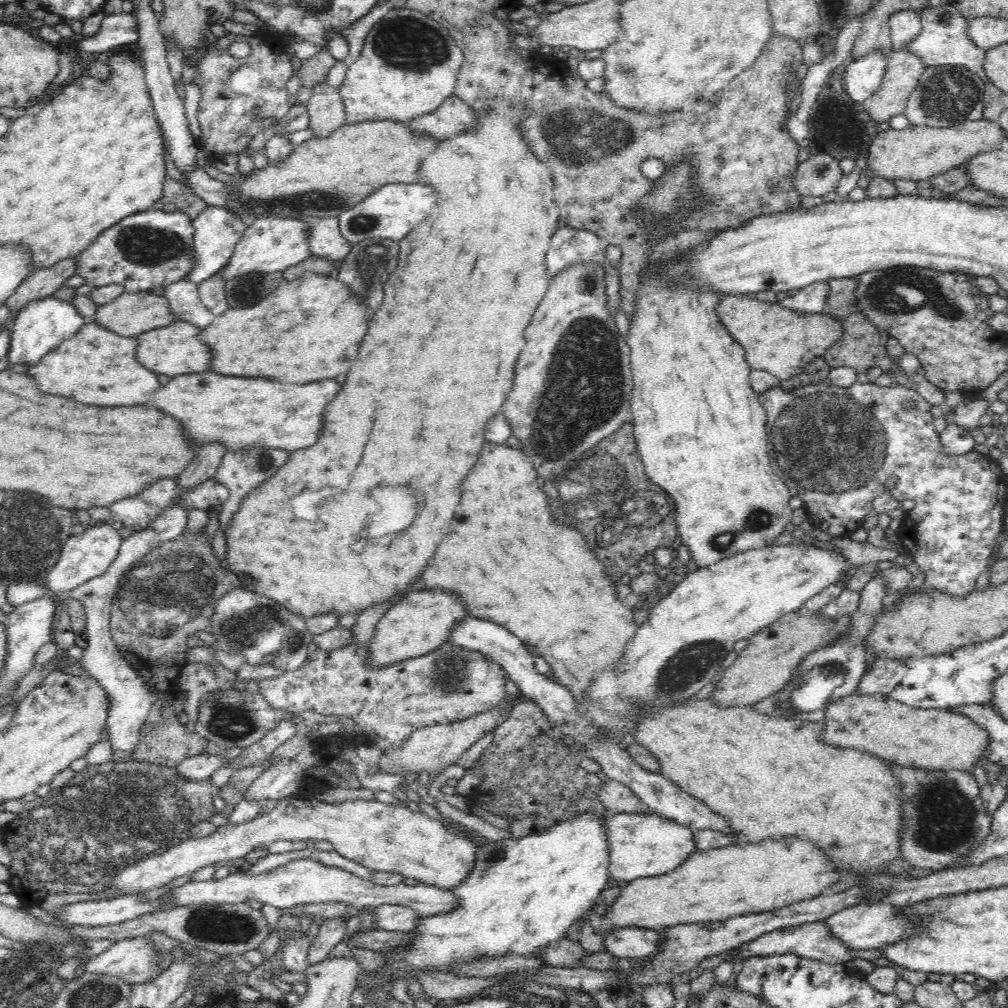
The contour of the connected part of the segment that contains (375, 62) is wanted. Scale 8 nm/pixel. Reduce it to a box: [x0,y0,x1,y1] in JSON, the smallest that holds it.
[337,8,465,124]

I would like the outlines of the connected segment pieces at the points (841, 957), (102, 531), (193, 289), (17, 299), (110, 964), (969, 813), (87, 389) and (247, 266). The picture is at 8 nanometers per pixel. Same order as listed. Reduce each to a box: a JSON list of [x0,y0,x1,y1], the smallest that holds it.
[[732,920,854,964],[39,521,122,595],[164,280,215,329],[6,258,76,316],[80,937,168,983],[892,766,992,871],[28,322,160,406],[218,215,314,281]]

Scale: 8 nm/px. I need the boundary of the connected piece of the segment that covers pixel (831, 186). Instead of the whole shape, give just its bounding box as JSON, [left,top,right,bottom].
[793,153,842,196]

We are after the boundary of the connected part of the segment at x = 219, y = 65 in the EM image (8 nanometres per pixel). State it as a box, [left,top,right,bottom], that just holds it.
[194,32,294,159]

